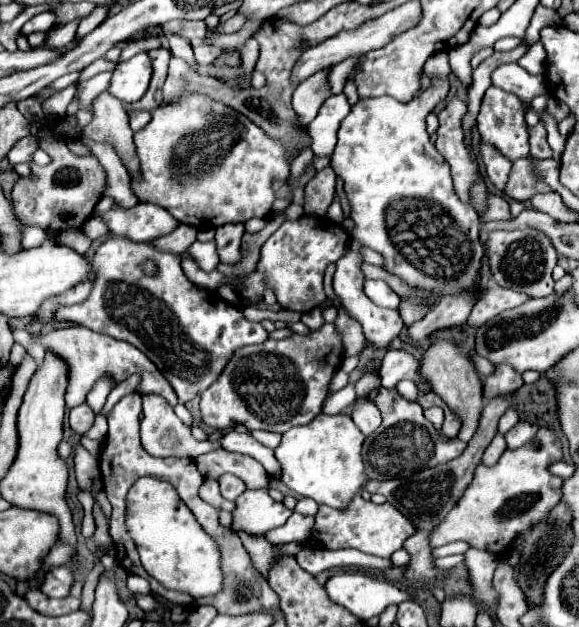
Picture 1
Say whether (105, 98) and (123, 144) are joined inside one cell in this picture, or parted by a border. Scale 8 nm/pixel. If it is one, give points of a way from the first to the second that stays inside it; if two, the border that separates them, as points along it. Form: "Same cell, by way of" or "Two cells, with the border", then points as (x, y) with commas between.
Same cell, by way of (114, 117)

